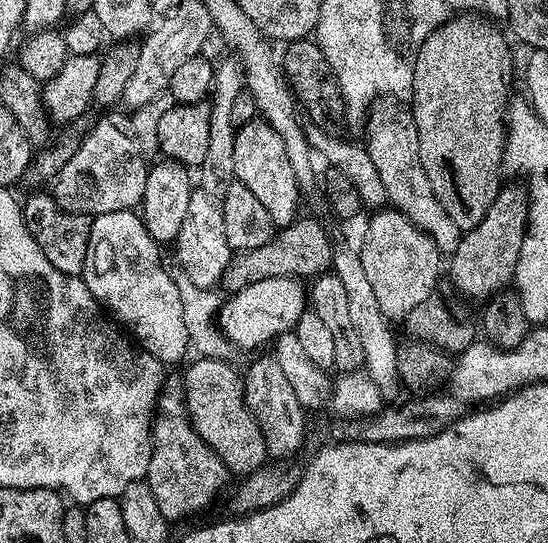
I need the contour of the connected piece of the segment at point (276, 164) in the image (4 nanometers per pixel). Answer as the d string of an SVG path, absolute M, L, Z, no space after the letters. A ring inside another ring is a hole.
M258 118L240 125L236 129L235 146L235 176L236 183L247 186L255 198L271 214L274 225L288 226L298 219L297 203L301 204L303 197L296 184L294 171L287 159L286 147L279 134L272 129L265 119Z

